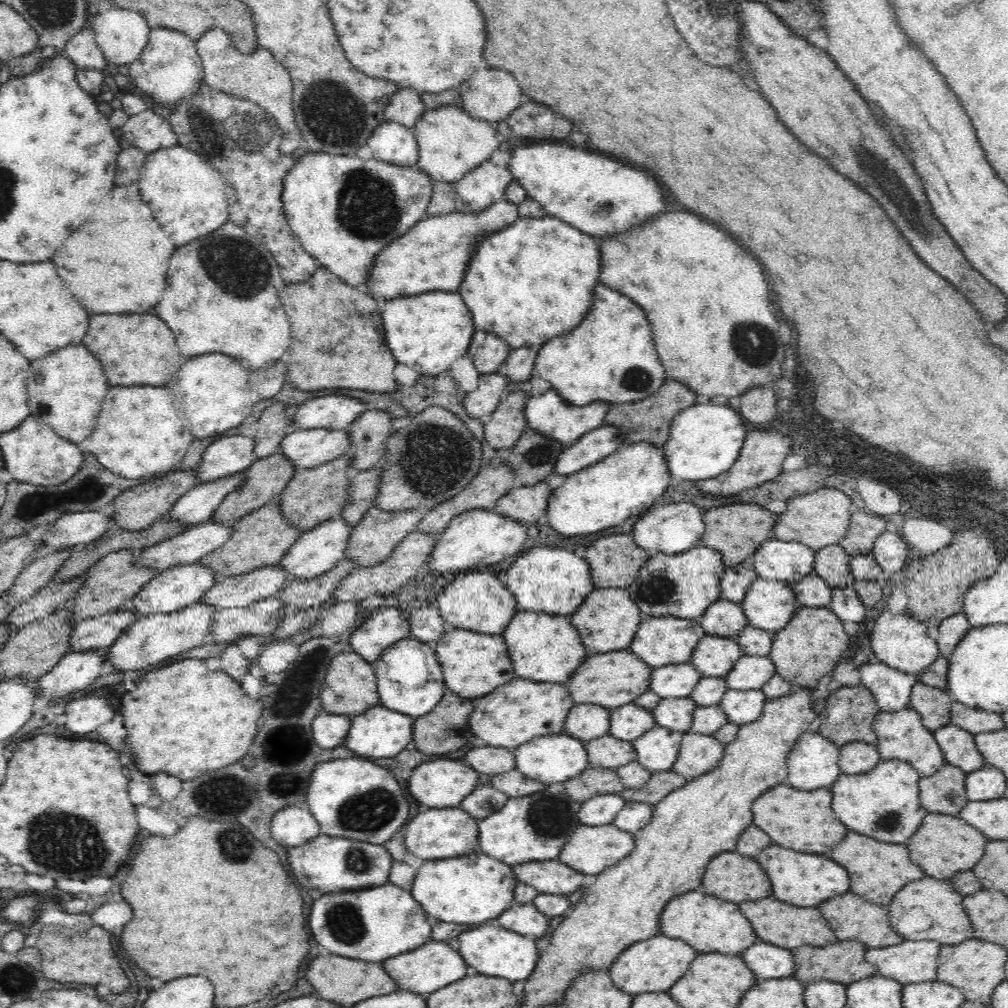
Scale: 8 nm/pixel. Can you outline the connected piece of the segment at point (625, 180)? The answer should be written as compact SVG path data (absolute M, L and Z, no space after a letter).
M547 142L519 146L511 151L507 167L513 174L513 179L518 180L528 196L538 201L546 209L548 215L572 224L574 228L582 230L584 234L592 234L592 238L593 236L609 237L612 234L626 232L628 228L650 220L654 214L658 214L666 208L662 188L644 170L628 168L628 166L612 162L604 156L596 156L596 154L590 154L584 150Z

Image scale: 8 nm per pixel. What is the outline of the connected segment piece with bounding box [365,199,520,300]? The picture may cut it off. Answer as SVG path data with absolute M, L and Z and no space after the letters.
M506 199L490 204L478 214L454 210L446 216L425 217L378 253L372 268L369 268L370 278L365 286L370 296L386 300L438 290L454 292L464 278L466 264L472 260L470 256L474 254L476 240L482 234L508 228L519 218L519 206Z

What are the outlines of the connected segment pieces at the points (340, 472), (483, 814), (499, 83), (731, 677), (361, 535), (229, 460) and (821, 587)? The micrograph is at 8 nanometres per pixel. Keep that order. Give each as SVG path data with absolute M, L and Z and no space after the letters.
M345 455L316 468L297 470L284 493L277 497L284 519L291 526L298 528L302 534L330 519L340 518L342 508L346 506L351 492L349 484L354 473L351 469L352 464L352 456Z
M477 786L459 804L459 807L470 816L483 819L501 809L509 799L507 794L497 788L489 786Z
M478 70L474 72L474 76L470 76L470 80L463 82L459 91L462 99L464 112L469 116L479 120L488 120L490 124L494 122L494 126L498 126L498 120L506 121L513 110L518 108L518 104L522 102L522 90L516 82L516 78L510 72L502 72L502 70Z
M742 655L724 677L730 689L761 689L773 674L775 664L768 656Z
M376 504L368 508L364 519L350 532L350 540L346 546L344 556L354 559L354 564L360 567L371 567L380 564L394 552L394 548L411 532L417 530L423 515L416 509L398 512L385 512Z
M232 435L216 440L207 446L201 459L196 467L199 484L246 472L258 460L254 455L254 437Z
M815 572L791 584L791 588L801 607L828 608L832 602L832 587Z

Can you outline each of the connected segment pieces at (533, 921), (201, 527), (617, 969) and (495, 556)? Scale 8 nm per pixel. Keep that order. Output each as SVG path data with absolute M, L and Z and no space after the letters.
M514 900L497 919L508 931L536 938L546 934L552 917L542 914L532 902L520 904Z
M212 521L204 522L169 539L164 539L158 544L149 546L134 556L134 563L140 565L140 567L152 567L155 572L165 571L167 568L178 565L192 564L226 544L226 540L232 536L232 532L234 532L232 526Z
M658 935L650 940L640 940L630 944L630 948L626 948L618 956L618 960L614 960L608 972L613 983L623 993L634 997L646 992L668 992L678 978L686 972L686 968L694 958L696 958L696 950L690 948L686 942Z
M475 508L462 512L456 516L446 527L446 530L438 536L434 550L430 552L430 558L425 565L432 575L442 572L466 572L468 568L496 564L496 562L511 561L522 550L522 544L528 534L528 527L512 518L501 516L488 509Z

